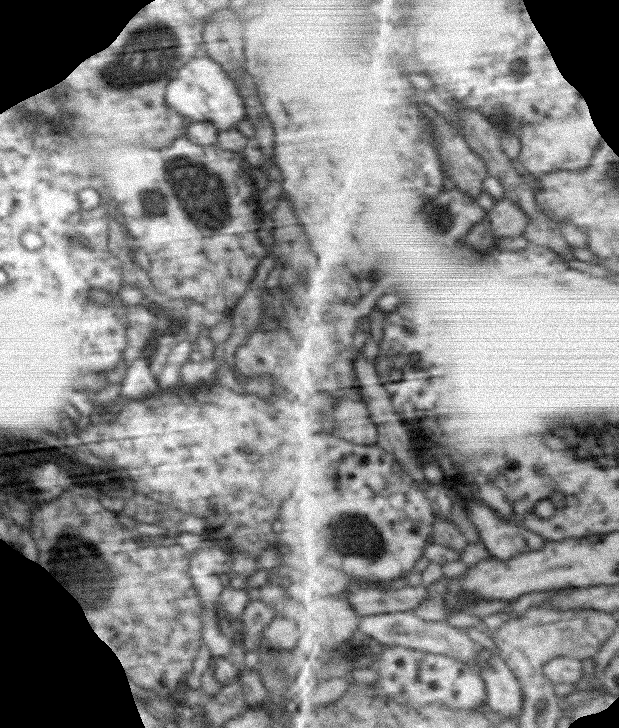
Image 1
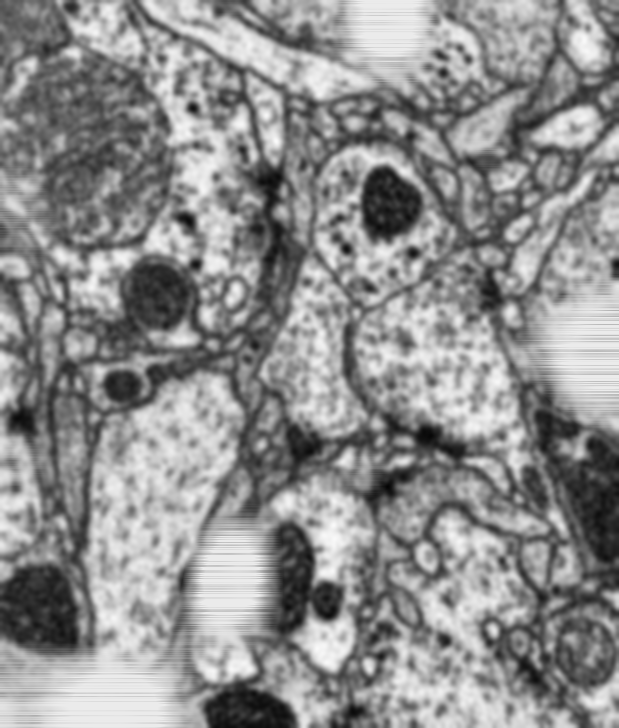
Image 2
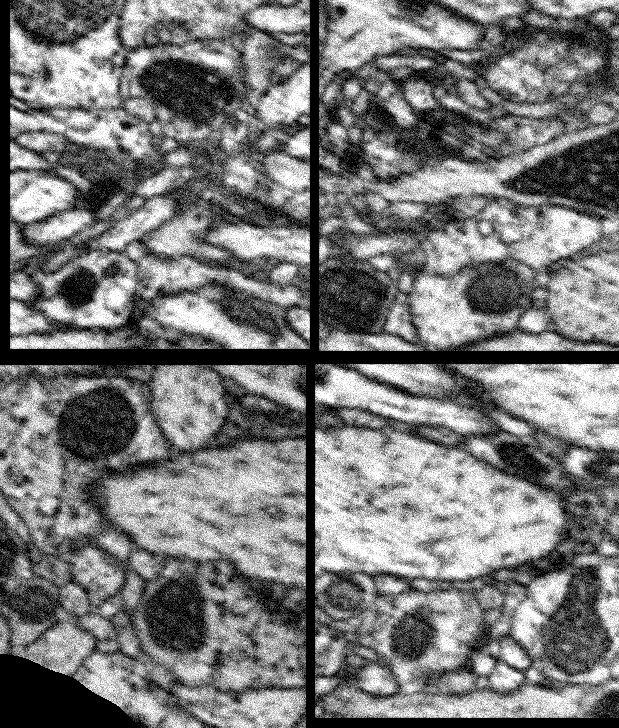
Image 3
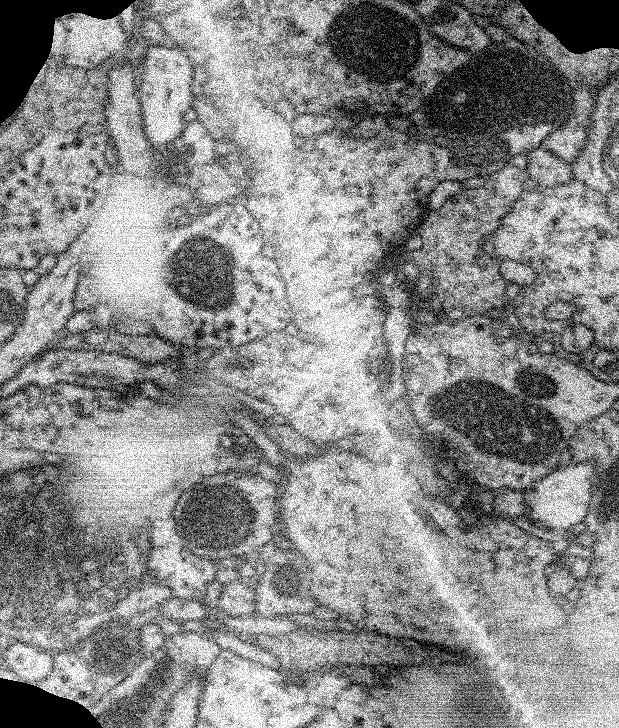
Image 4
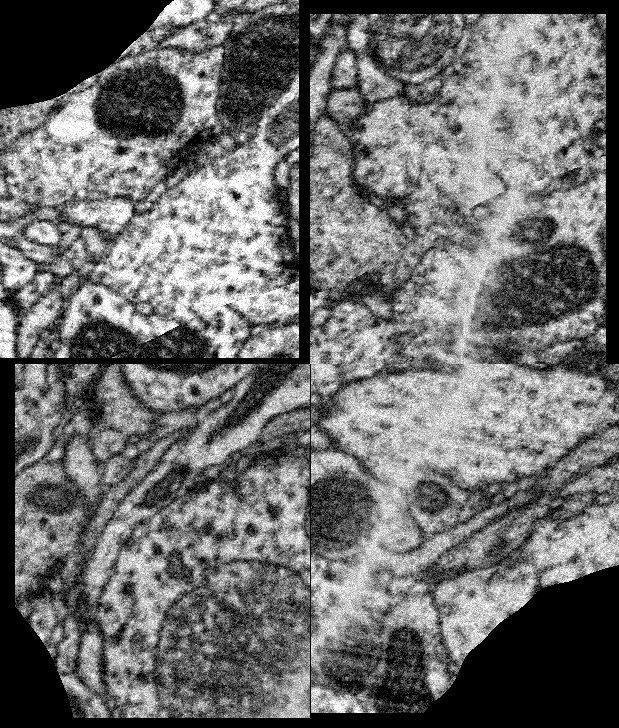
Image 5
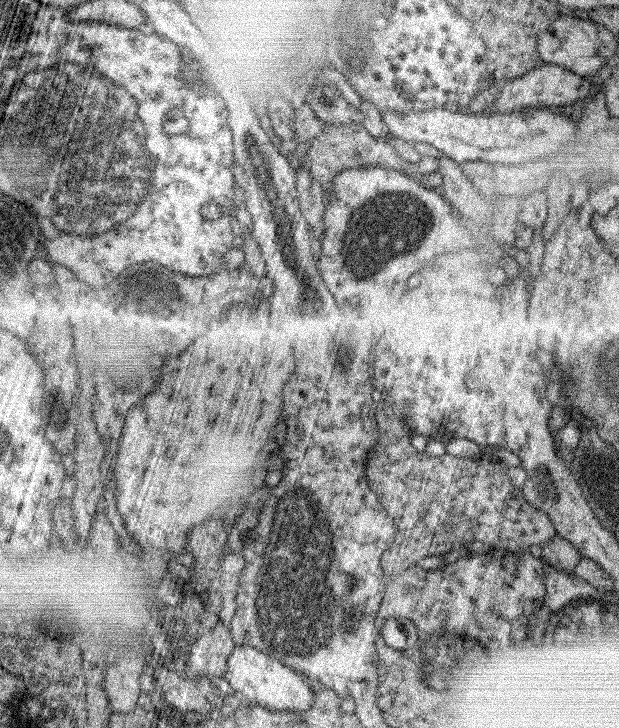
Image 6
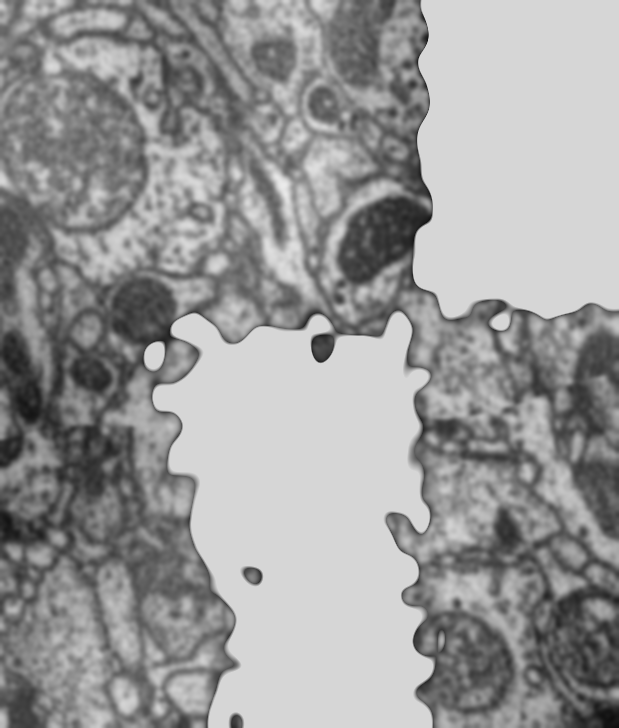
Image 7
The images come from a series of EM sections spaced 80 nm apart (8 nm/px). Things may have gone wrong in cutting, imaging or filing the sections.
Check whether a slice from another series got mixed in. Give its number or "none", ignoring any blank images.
3

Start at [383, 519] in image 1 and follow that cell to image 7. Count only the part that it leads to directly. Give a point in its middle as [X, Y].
[385, 229]

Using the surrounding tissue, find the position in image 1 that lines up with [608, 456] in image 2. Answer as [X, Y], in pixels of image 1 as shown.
[17, 488]

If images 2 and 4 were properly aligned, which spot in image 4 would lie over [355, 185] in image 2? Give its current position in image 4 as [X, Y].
[162, 298]

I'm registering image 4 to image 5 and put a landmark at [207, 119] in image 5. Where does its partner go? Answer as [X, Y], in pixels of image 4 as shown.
[418, 99]

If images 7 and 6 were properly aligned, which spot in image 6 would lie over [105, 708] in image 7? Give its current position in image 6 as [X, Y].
[100, 710]

